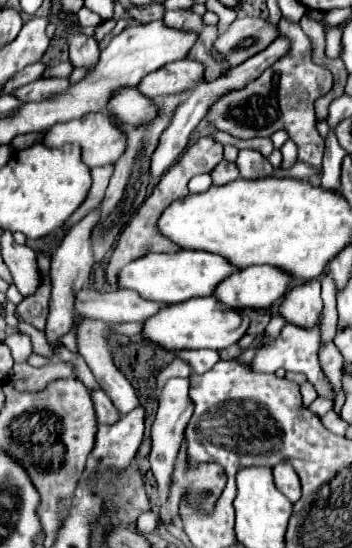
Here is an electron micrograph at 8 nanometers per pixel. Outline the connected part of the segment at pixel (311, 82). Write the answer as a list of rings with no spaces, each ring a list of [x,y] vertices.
[[[286,18],[278,22],[280,36],[290,40],[290,50],[278,62],[274,62],[258,80],[248,84],[238,92],[230,92],[210,108],[208,120],[218,130],[228,132],[238,138],[254,136],[272,136],[276,130],[284,128],[290,134],[290,140],[298,146],[298,160],[312,166],[316,172],[322,170],[324,140],[316,130],[314,100],[324,96],[332,88],[332,74],[314,64],[310,58],[310,40],[298,24],[290,24]]]

